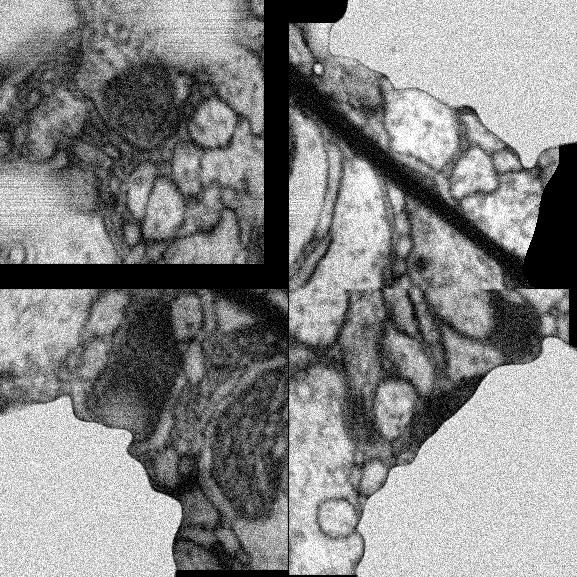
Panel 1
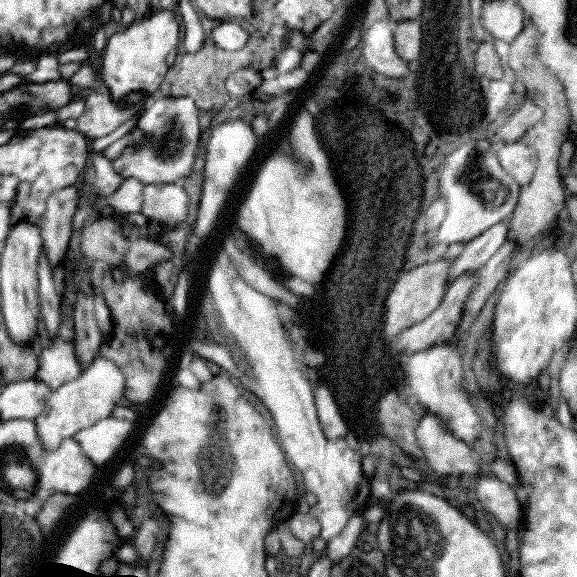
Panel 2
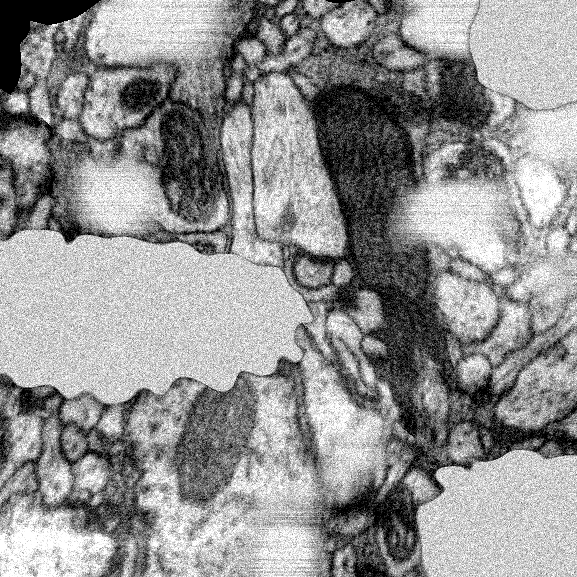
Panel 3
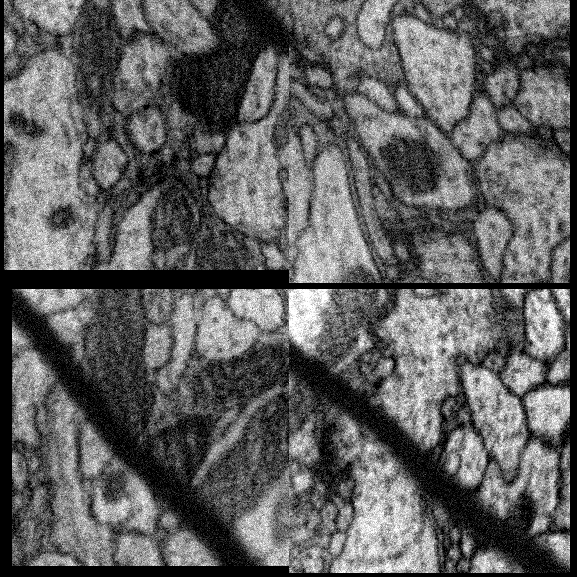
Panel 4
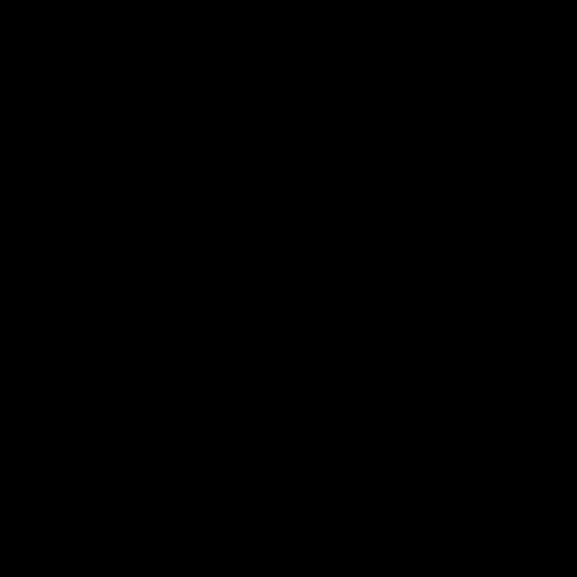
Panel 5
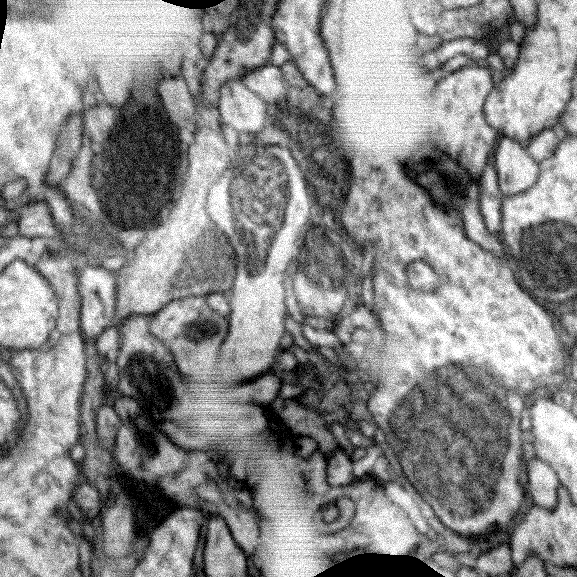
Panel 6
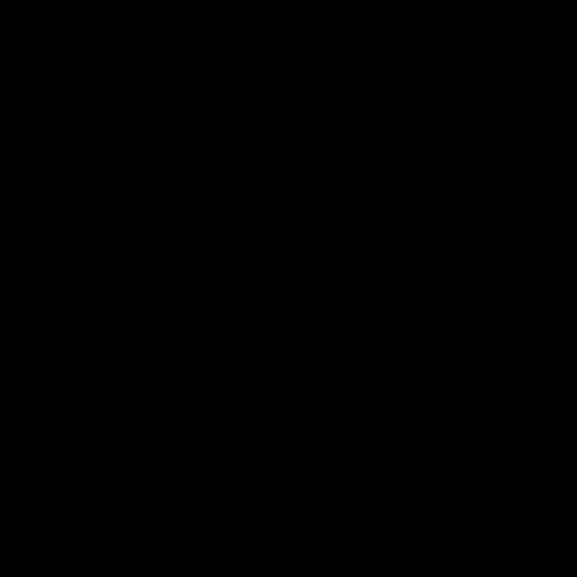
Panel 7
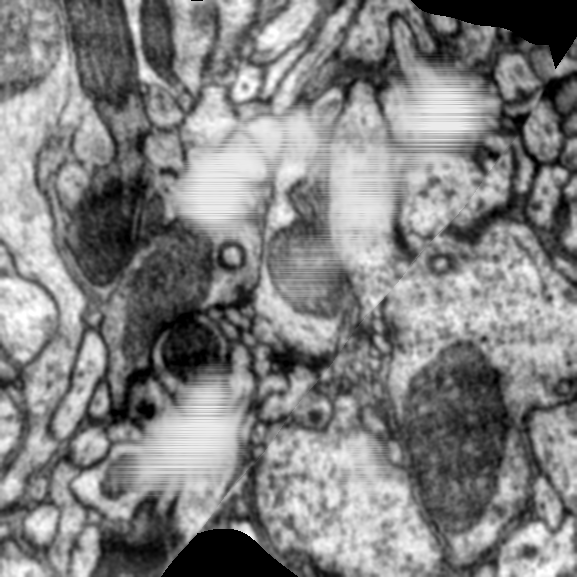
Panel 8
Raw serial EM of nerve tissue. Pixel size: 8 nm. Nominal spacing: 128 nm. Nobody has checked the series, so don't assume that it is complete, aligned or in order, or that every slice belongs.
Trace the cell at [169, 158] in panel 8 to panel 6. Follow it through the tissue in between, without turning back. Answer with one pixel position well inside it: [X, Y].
[176, 97]

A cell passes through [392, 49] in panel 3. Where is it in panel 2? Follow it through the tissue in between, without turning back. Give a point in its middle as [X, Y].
[378, 42]

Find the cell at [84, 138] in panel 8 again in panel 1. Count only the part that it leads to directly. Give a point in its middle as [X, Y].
[109, 312]

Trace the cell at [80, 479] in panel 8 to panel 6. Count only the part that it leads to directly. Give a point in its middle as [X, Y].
[143, 451]

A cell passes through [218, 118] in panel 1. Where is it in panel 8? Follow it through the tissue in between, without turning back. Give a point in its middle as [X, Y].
[547, 504]

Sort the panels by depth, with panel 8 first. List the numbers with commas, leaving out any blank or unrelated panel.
8, 6, 1, 4, 2, 3

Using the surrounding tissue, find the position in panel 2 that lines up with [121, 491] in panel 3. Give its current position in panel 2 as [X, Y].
[128, 475]

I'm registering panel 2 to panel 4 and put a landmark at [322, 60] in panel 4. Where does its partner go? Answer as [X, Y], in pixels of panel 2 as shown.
[245, 67]

